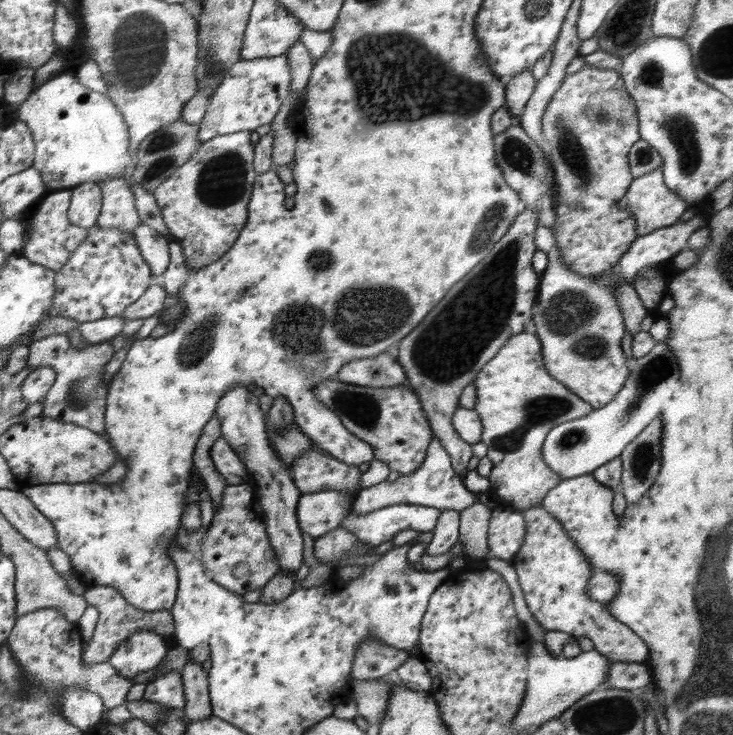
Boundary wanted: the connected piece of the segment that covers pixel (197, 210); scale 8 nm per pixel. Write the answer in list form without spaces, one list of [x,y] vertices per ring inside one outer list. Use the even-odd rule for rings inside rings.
[[[252,130],[231,132],[202,143],[189,161],[182,164],[152,191],[165,225],[182,248],[187,265],[193,271],[206,268],[228,252],[246,224],[252,186],[258,174],[253,167],[255,146],[250,139],[251,133]]]

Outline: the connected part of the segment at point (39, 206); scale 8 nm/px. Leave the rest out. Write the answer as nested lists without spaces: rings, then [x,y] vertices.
[[[60,189],[47,192],[35,205],[30,213],[30,234],[28,244],[19,254],[32,262],[48,267],[50,270],[60,270],[78,246],[86,240],[89,229],[82,229],[68,220],[68,209],[71,201],[71,189]]]

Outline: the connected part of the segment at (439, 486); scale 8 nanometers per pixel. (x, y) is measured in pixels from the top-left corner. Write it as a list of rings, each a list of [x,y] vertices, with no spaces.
[[[434,435],[422,465],[414,473],[406,475],[406,477],[399,477],[394,482],[387,482],[385,480],[380,482],[380,484],[376,484],[376,486],[364,488],[360,494],[357,494],[353,504],[356,515],[379,512],[386,506],[393,506],[393,504],[398,503],[430,506],[431,508],[438,508],[441,512],[450,509],[460,513],[462,510],[480,502],[476,493],[468,491],[463,486],[460,477],[452,469],[450,456],[443,450],[440,444],[440,439]]]

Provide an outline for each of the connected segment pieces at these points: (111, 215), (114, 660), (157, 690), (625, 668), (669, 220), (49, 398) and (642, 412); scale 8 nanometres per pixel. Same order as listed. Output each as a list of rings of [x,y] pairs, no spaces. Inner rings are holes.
[[[126,176],[105,178],[97,184],[101,188],[102,202],[95,227],[119,228],[133,233],[141,222]]]
[[[139,630],[134,632],[125,640],[116,650],[114,654],[109,658],[109,663],[125,678],[132,681],[138,681],[138,675],[146,672],[151,668],[157,666],[157,664],[167,654],[166,638],[152,632],[151,630]]]
[[[173,670],[148,683],[143,699],[160,703],[164,707],[181,710],[184,714],[185,702],[181,671]]]
[[[614,662],[610,665],[603,687],[632,690],[642,688],[652,682],[653,676],[645,662]]]
[[[661,166],[640,178],[635,178],[623,198],[627,210],[635,218],[635,230],[638,237],[670,226],[687,216],[687,202],[675,190],[670,190],[664,184]]]
[[[57,333],[33,341],[29,347],[25,368],[49,366],[56,371],[56,378],[43,402],[42,417],[88,427],[92,432],[106,437],[105,406],[108,387],[103,381],[103,367],[114,356],[111,341],[106,340],[84,349],[72,347],[69,335]]]
[[[657,343],[646,356],[627,359],[629,375],[616,398],[590,414],[552,428],[544,439],[542,457],[550,470],[561,479],[591,475],[596,468],[619,458],[630,444],[666,406],[675,400],[680,389],[680,367],[673,350]]]

